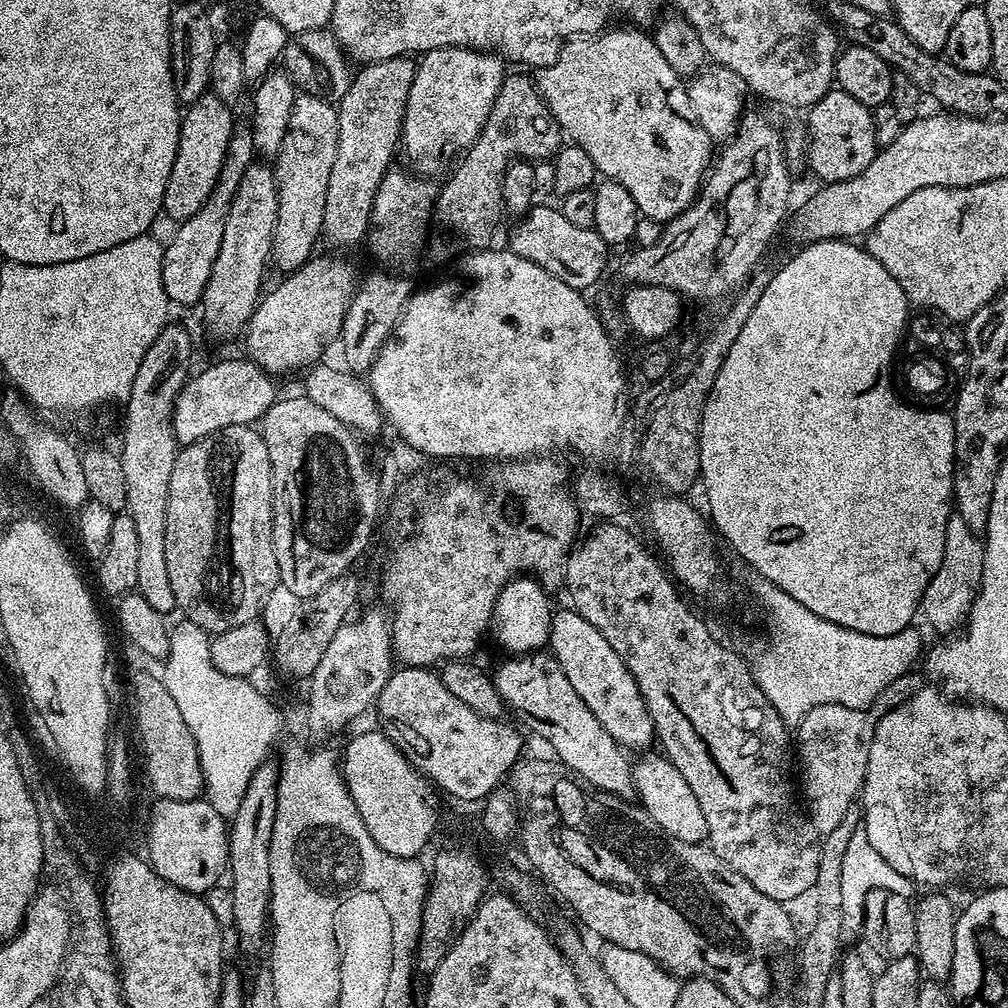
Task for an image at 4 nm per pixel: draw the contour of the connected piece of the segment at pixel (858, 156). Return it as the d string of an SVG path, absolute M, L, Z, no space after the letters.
M834 86L818 102L807 109L808 116L808 164L820 182L849 180L876 157L878 145L872 122L872 109L858 98L850 98L839 86Z

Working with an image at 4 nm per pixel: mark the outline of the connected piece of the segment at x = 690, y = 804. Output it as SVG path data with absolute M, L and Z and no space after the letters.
M652 754L641 755L644 757L632 764L632 787L635 795L640 795L640 807L671 837L687 844L704 844L708 839L706 817L702 815L702 806L698 806L698 798L694 798L694 790L690 790L690 785L686 783L686 778L682 778L678 766L671 764L667 756L648 755Z

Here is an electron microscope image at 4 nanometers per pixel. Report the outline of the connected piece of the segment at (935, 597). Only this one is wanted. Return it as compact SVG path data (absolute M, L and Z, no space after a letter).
M949 515L946 522L946 550L942 550L942 566L938 566L938 574L930 578L930 586L922 594L920 612L922 620L932 624L940 634L952 634L967 621L968 612L980 591L982 574L984 573L984 541L977 533L966 526L960 516Z

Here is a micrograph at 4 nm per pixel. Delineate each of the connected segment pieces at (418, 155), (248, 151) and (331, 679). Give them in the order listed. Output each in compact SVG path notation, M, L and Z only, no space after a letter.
M439 48L438 50L430 50L423 53L416 66L416 73L414 74L414 82L410 86L410 94L406 98L406 110L404 111L404 129L400 132L402 141L402 152L408 155L408 160L413 164L411 167L417 173L428 174L424 172L436 172L444 164L444 151L447 150L448 144L457 144L460 150L467 150L478 138L478 134L482 130L482 126L486 122L486 118L490 114L490 106L494 102L494 98L498 98L498 90L502 86L506 75L505 61L501 57L490 53L482 52L474 48Z
M237 129L227 144L226 158L220 167L220 179L216 183L210 198L199 208L198 213L181 221L170 242L164 247L162 264L163 289L166 290L169 301L182 306L196 305L203 299L206 282L209 281L210 271L213 270L214 260L225 234L226 217L229 214L230 202L237 192L238 182L242 175L254 162L256 156L255 144L249 129Z
M372 608L358 620L345 621L308 678L307 731L318 738L344 732L350 720L372 708L394 671L391 619L387 611Z

